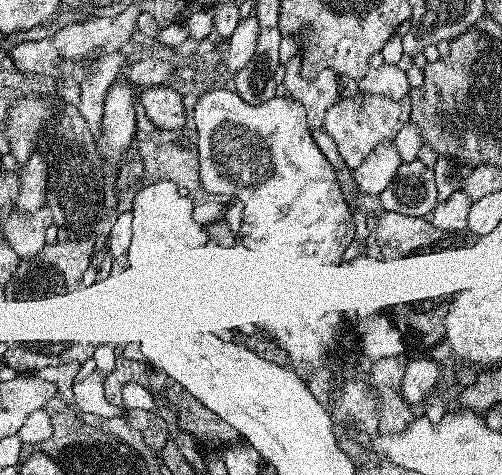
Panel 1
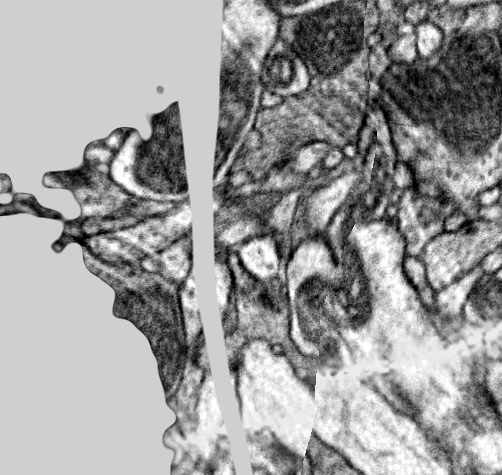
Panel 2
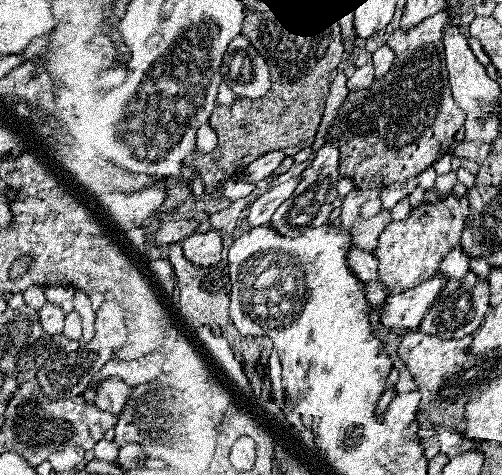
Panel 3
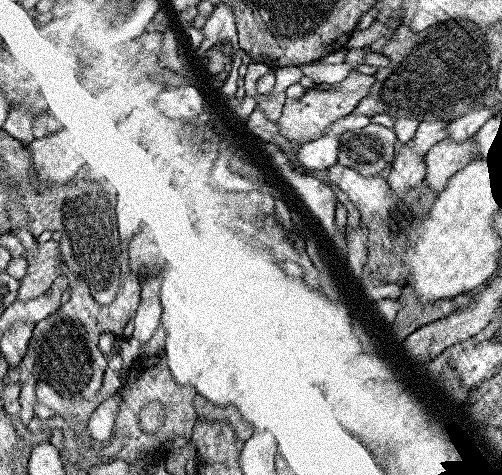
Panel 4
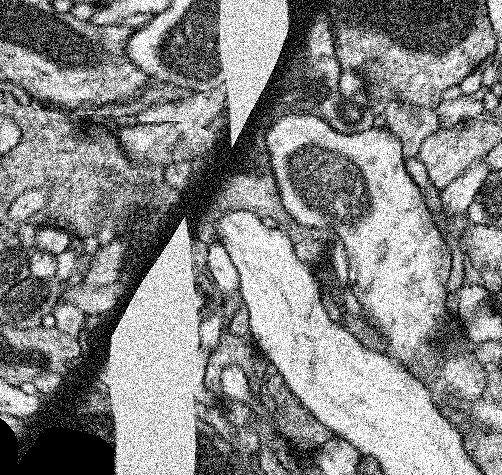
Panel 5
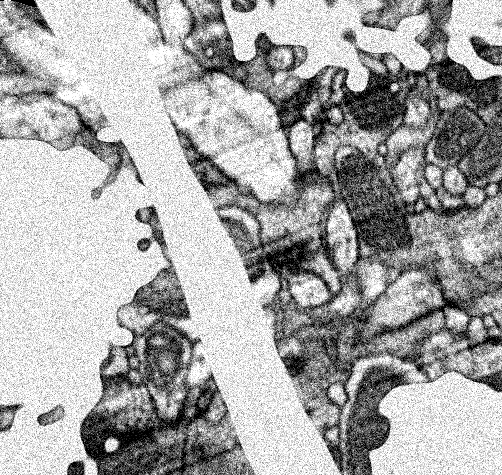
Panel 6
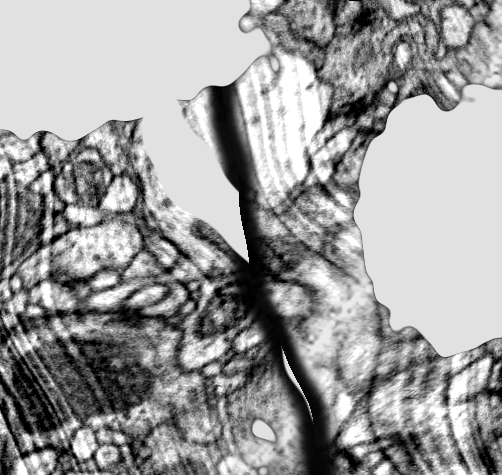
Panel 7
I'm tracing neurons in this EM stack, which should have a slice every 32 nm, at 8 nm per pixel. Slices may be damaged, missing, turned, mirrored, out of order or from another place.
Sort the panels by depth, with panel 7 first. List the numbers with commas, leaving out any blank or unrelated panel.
7, 4, 6, 3, 2, 5, 1

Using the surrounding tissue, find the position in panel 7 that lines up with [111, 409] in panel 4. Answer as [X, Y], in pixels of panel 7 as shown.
[393, 69]

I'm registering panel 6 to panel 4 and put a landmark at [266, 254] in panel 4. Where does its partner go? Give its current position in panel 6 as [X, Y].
[198, 154]

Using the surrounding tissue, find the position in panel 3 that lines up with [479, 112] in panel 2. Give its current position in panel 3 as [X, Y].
[418, 110]

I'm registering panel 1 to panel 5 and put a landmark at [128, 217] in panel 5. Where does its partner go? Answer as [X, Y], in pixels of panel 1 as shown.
[37, 131]

